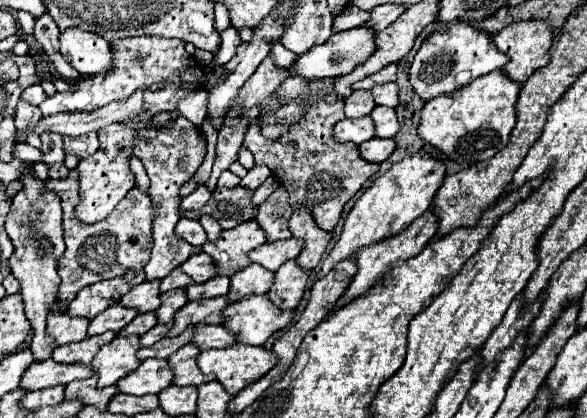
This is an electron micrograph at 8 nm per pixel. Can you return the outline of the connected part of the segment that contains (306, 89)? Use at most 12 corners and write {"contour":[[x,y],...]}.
{"contour":[[287,77],[279,101],[311,95],[277,141],[253,121],[245,145],[333,231],[345,203],[379,171],[353,143],[331,79]]}

